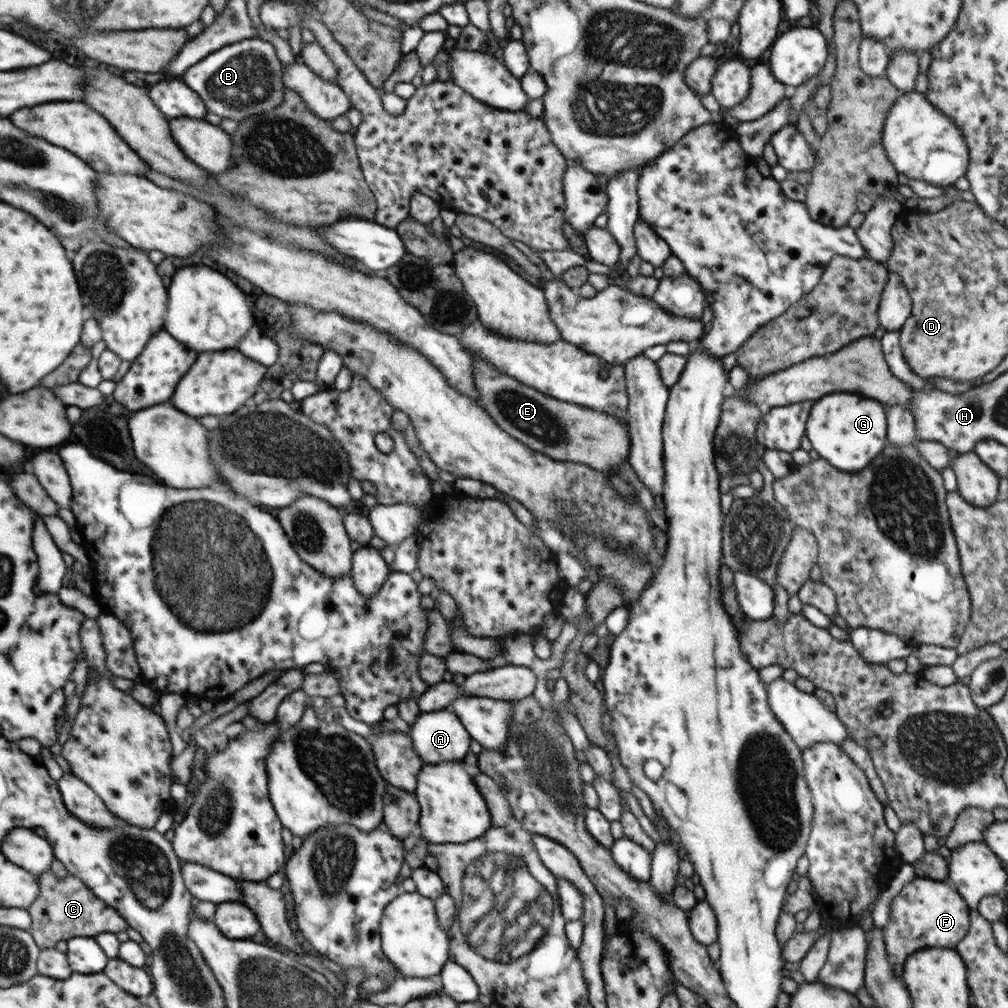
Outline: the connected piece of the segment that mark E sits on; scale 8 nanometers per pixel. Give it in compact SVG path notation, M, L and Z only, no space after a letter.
M470 355L481 406L504 432L528 448L552 460L584 464L607 475L612 474L614 466L628 460L631 440L626 419L619 420L602 410L555 399L500 372L490 361Z

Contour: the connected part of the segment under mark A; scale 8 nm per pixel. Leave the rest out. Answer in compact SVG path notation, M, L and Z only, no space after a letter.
M448 709L421 712L409 736L424 764L464 760L470 748L469 732Z

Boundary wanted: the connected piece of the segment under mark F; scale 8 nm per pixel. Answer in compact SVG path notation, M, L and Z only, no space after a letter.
M915 877L900 891L900 894L892 899L888 924L883 929L884 944L888 962L894 965L904 964L910 954L925 948L942 947L955 949L960 940L966 937L970 926L971 908L958 891L945 881L932 880L930 878Z

